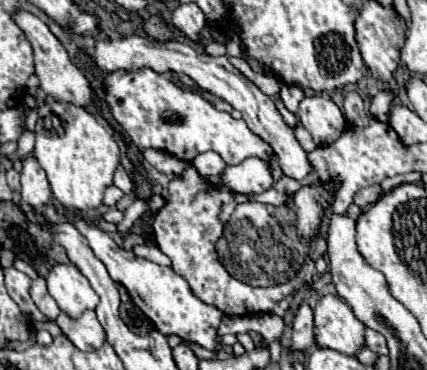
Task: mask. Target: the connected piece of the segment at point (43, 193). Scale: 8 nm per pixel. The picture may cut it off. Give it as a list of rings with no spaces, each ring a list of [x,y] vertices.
[[[25,159],[21,169],[21,197],[33,209],[41,209],[51,205],[53,193],[49,189],[49,181],[45,171],[39,167],[37,159]]]

